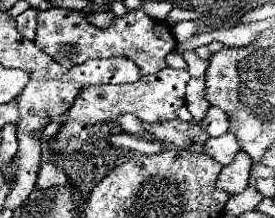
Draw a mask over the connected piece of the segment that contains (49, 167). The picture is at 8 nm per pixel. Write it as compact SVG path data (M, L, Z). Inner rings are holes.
M46 161L40 165L40 171L38 171L38 181L36 185L46 189L46 187L54 187L54 185L66 185L68 183L68 177L64 173L64 169L60 165L56 165L54 161Z

